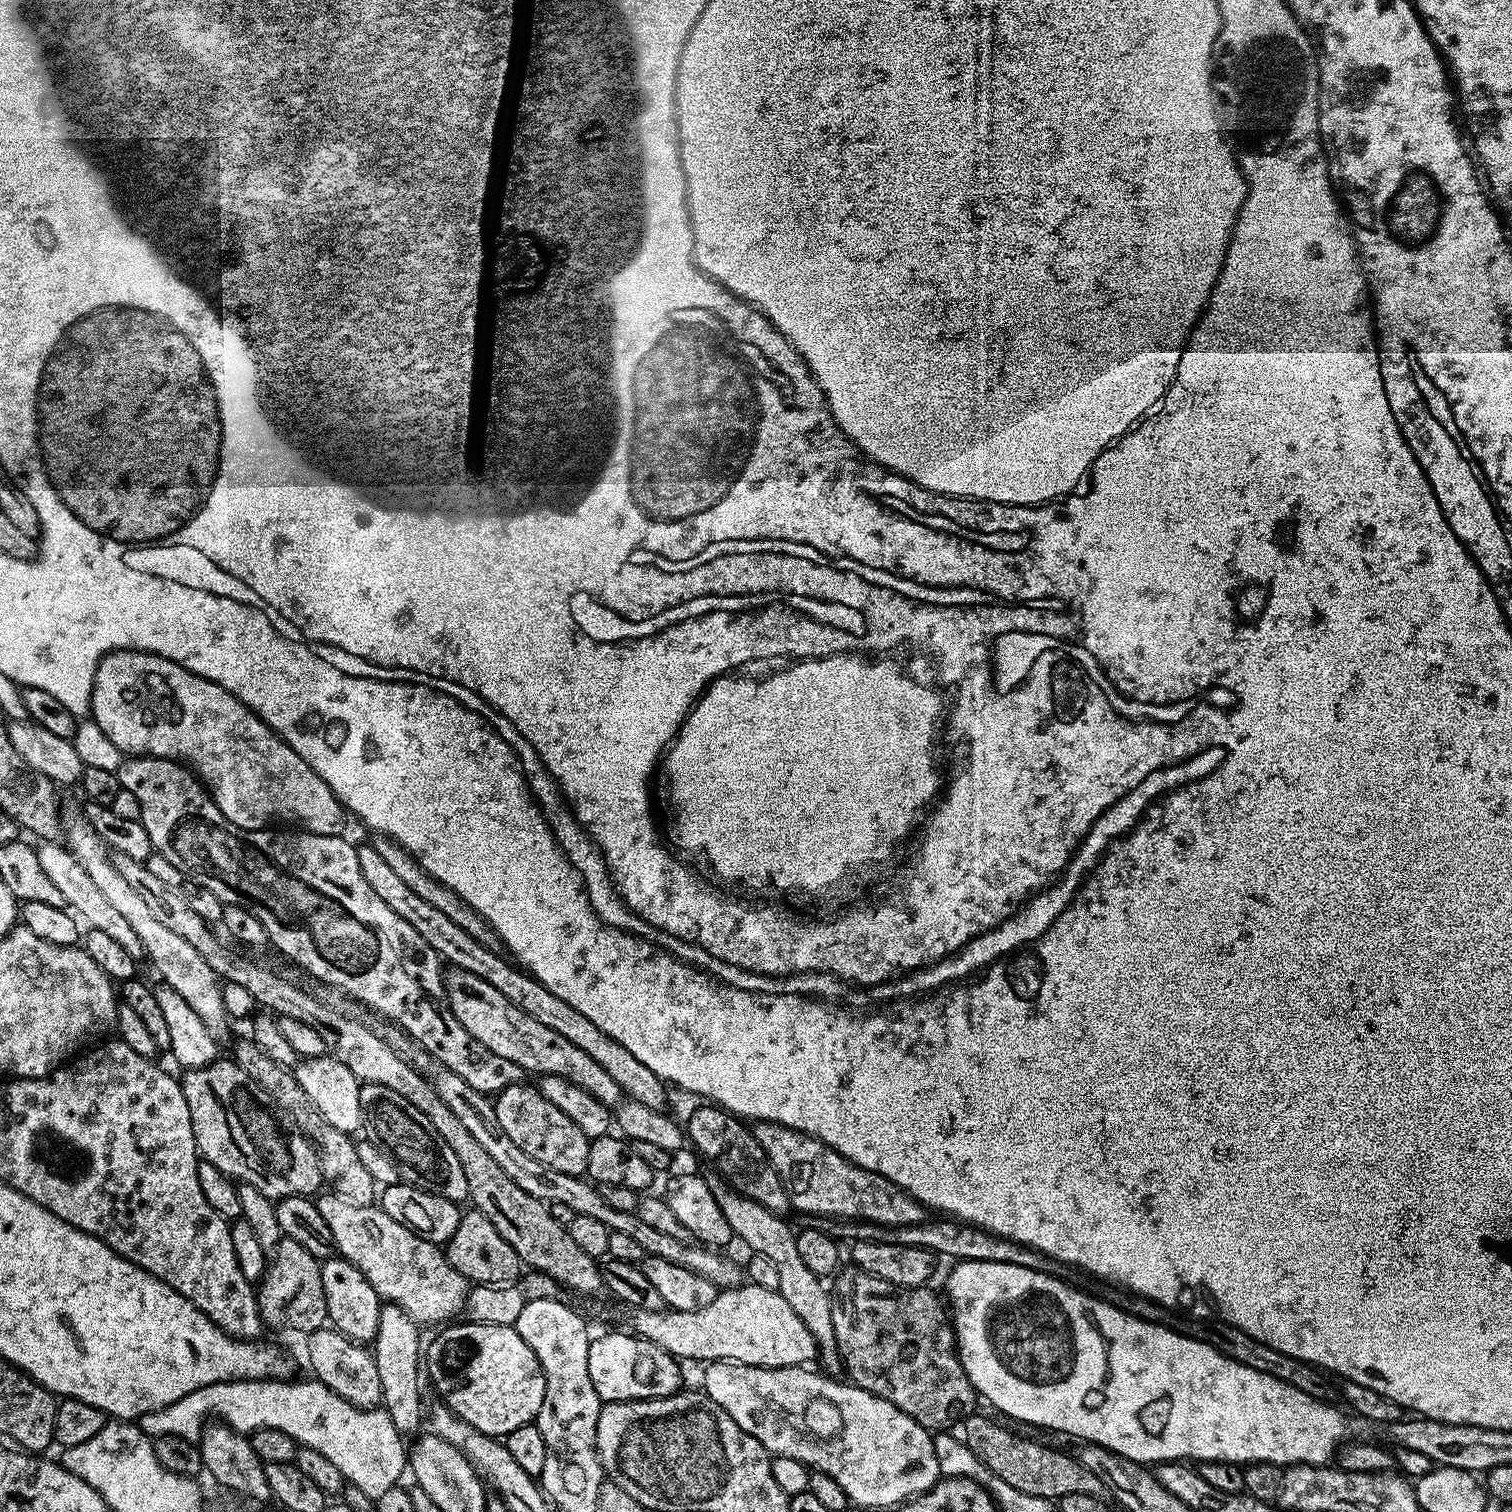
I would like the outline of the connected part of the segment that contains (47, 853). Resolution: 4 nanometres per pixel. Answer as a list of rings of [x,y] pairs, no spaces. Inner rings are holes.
[[[40,840],[35,845],[35,849],[43,872],[50,878],[50,882],[54,882],[56,889],[62,893],[62,898],[66,898],[68,908],[88,928],[102,930],[110,938],[119,942],[130,954],[130,958],[134,958],[137,962],[143,961],[145,955],[142,938],[138,938],[138,934],[134,934],[130,922],[126,922],[126,918],[122,918],[122,913],[114,910],[114,905],[99,892],[98,886],[91,880],[90,874],[86,874],[86,870],[82,870],[78,858],[74,858],[72,851],[56,840]]]

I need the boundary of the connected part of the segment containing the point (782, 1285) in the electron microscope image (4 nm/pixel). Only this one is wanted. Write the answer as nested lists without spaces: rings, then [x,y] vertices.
[[[707,1175],[705,1180],[715,1202],[725,1215],[726,1222],[730,1223],[733,1235],[738,1240],[741,1239],[750,1248],[749,1251],[753,1255],[760,1254],[774,1264],[779,1275],[777,1291],[782,1294],[782,1298],[786,1298],[786,1302],[790,1302],[794,1314],[798,1314],[798,1318],[802,1318],[802,1322],[806,1322],[806,1328],[810,1330],[810,1334],[814,1334],[816,1346],[819,1349],[819,1359],[821,1361],[824,1359],[824,1364],[828,1368],[837,1367],[839,1369],[842,1361],[836,1350],[836,1335],[832,1321],[834,1300],[833,1297],[831,1300],[827,1290],[822,1288],[821,1277],[807,1269],[806,1262],[799,1257],[795,1231],[783,1221],[784,1218],[779,1213],[772,1212],[761,1203],[754,1202],[753,1199],[748,1199],[733,1191],[727,1181],[724,1181],[719,1175],[711,1175]]]

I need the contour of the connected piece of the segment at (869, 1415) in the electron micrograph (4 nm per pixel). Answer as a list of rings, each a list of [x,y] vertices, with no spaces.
[[[713,1360],[705,1368],[708,1369],[704,1372],[702,1391],[711,1400],[718,1402],[718,1406],[722,1406],[722,1410],[726,1410],[726,1414],[730,1414],[730,1418],[734,1418],[734,1422],[738,1422],[738,1426],[742,1426],[742,1430],[746,1430],[746,1434],[758,1438],[758,1442],[762,1442],[762,1446],[772,1456],[794,1458],[798,1462],[808,1465],[809,1469],[834,1478],[834,1482],[838,1482],[838,1486],[842,1486],[842,1490],[855,1507],[857,1504],[860,1508],[888,1508],[888,1510],[892,1510],[898,1504],[905,1504],[907,1500],[912,1500],[924,1492],[929,1492],[936,1485],[937,1480],[941,1479],[938,1470],[938,1454],[932,1441],[933,1433],[929,1429],[923,1428],[918,1422],[914,1422],[914,1418],[910,1418],[910,1414],[898,1410],[898,1406],[878,1398],[864,1388],[857,1388],[851,1382],[839,1384],[838,1381],[831,1380],[828,1376],[819,1376],[818,1373],[811,1372],[813,1369],[808,1366],[799,1368],[759,1368],[749,1364],[734,1364],[731,1360]]]

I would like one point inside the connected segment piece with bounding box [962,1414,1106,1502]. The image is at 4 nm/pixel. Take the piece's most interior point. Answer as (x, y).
(1029, 1466)

